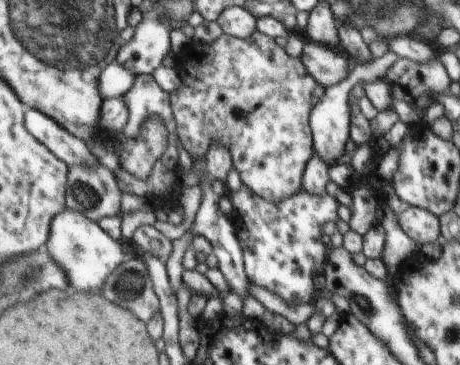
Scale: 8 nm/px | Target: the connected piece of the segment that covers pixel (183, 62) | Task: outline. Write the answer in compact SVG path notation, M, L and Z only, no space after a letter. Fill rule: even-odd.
M259 31L246 39L223 33L215 42L193 41L184 46L175 55L175 69L181 86L170 93L170 103L178 138L193 159L205 159L212 142L220 142L229 149L242 184L257 196L278 203L303 190L302 176L314 153L309 115L325 94L325 87L307 72L299 57L287 55L274 38Z

